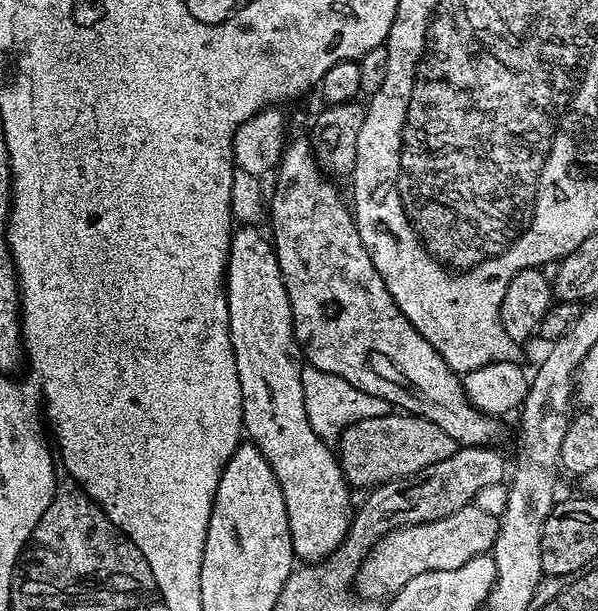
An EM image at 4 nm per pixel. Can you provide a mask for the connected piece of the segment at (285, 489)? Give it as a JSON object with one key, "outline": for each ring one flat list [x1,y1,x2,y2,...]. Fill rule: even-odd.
{"outline":[[239,226,232,231,225,281,229,306,229,334,237,362,237,378,241,382,243,431,246,439,261,450,281,486,281,494,285,494,289,534,296,557,303,562,318,562,333,554,333,550,337,550,337,546,341,546,341,542,347,537,353,515,353,492,343,476,343,467,339,465,332,445,322,440,313,430,313,426,309,426,303,389,305,357,295,340,295,323,289,294,285,290,275,245,264,233,263,237,259,230,255,226]]}

